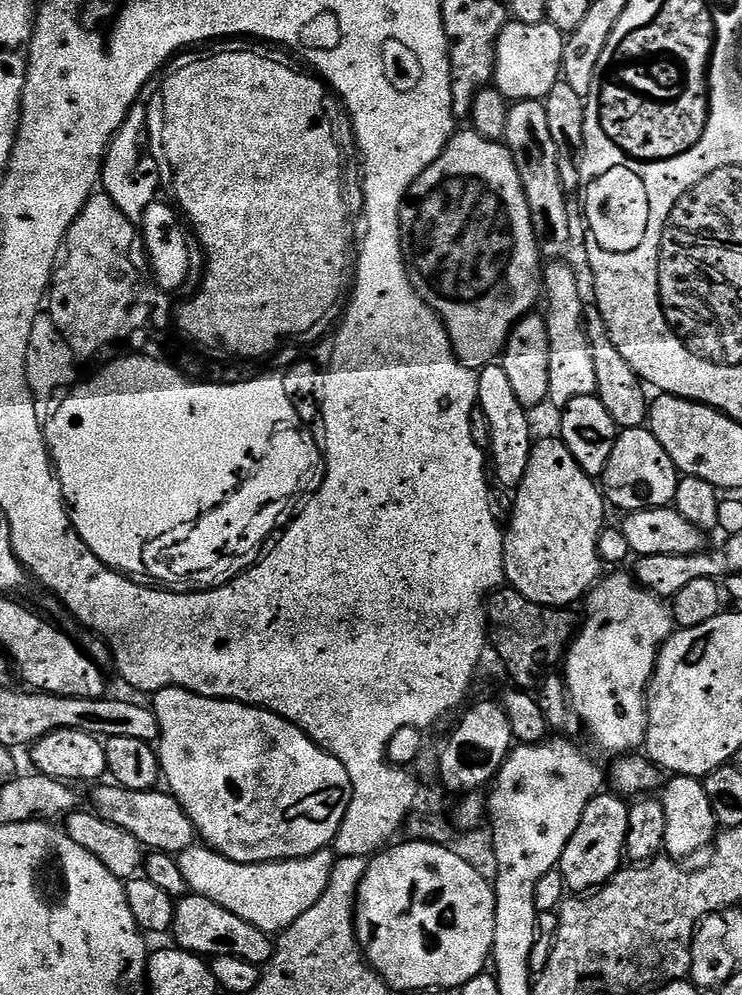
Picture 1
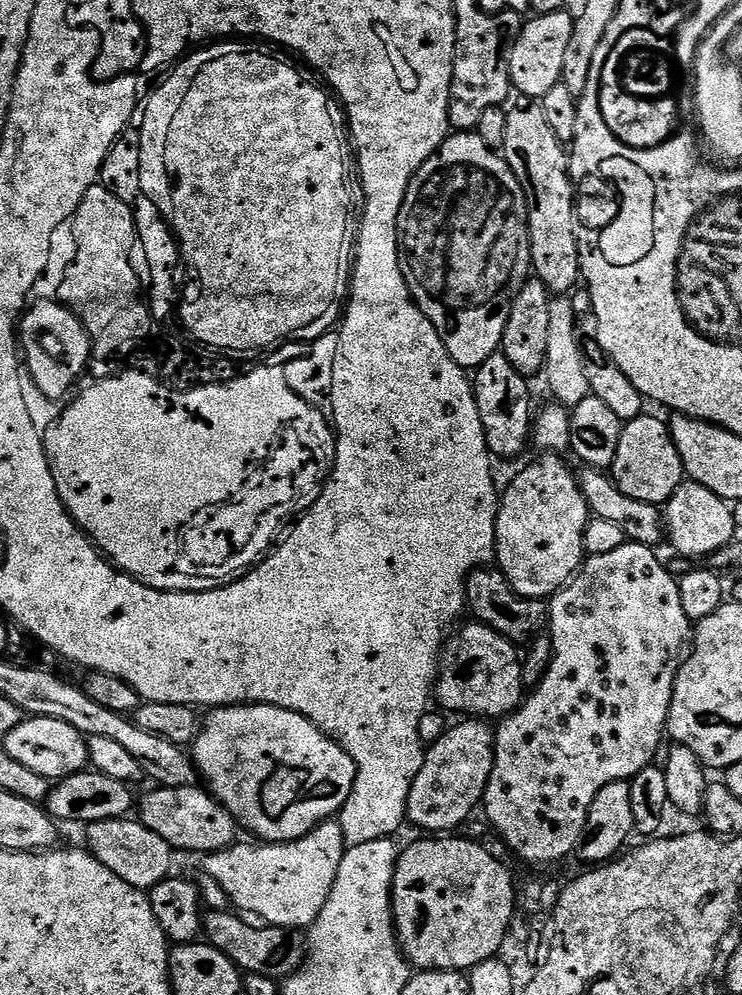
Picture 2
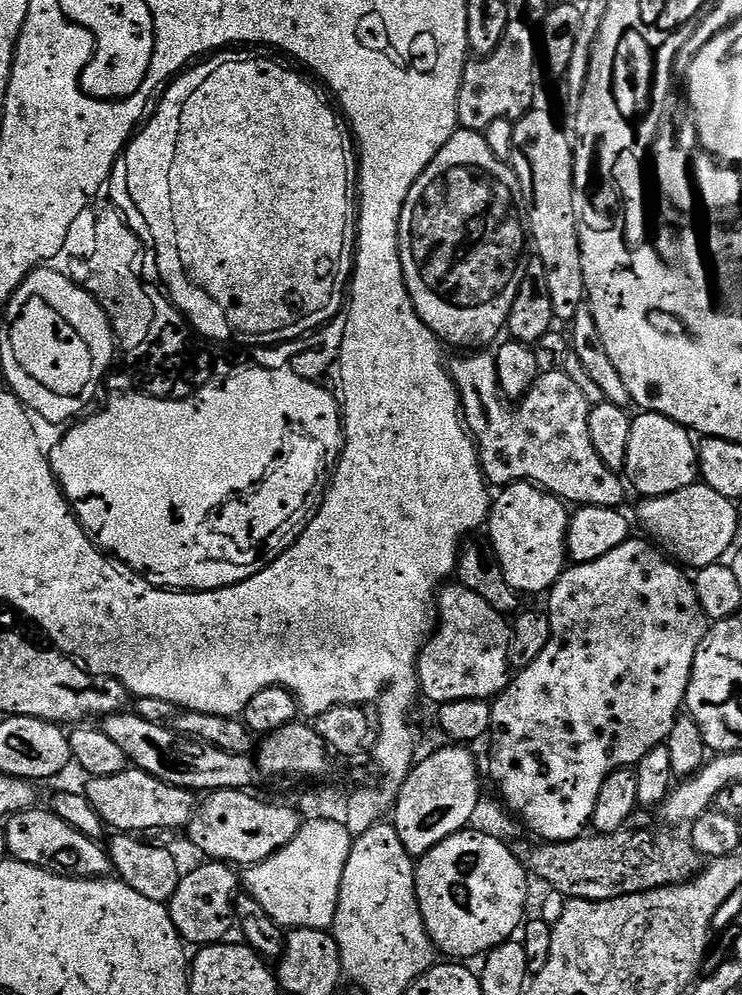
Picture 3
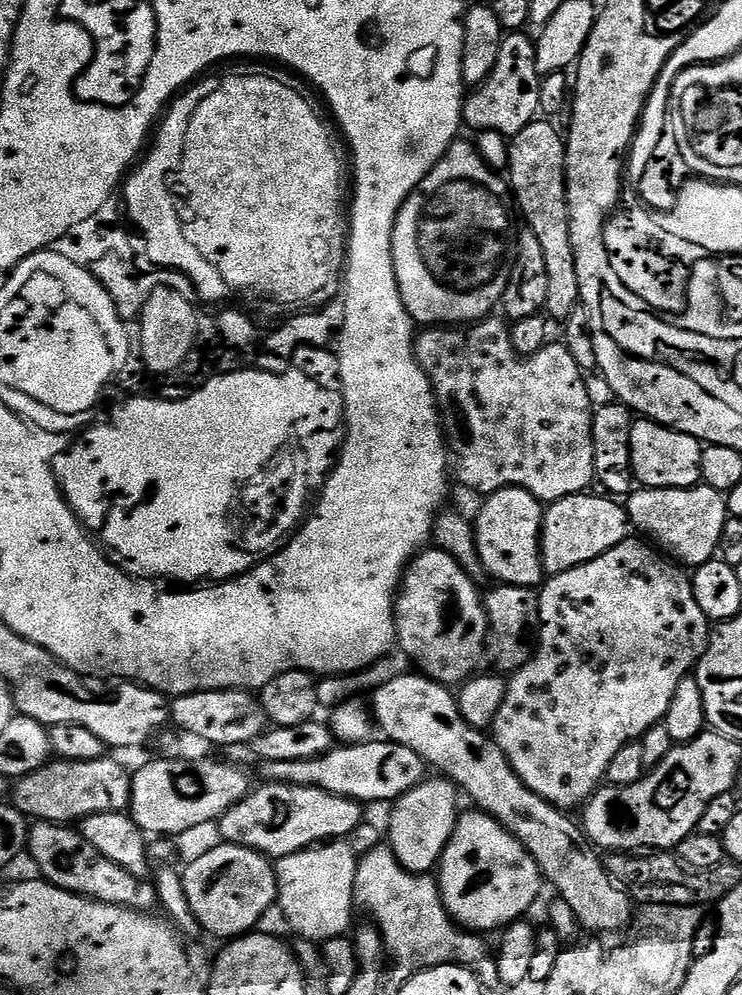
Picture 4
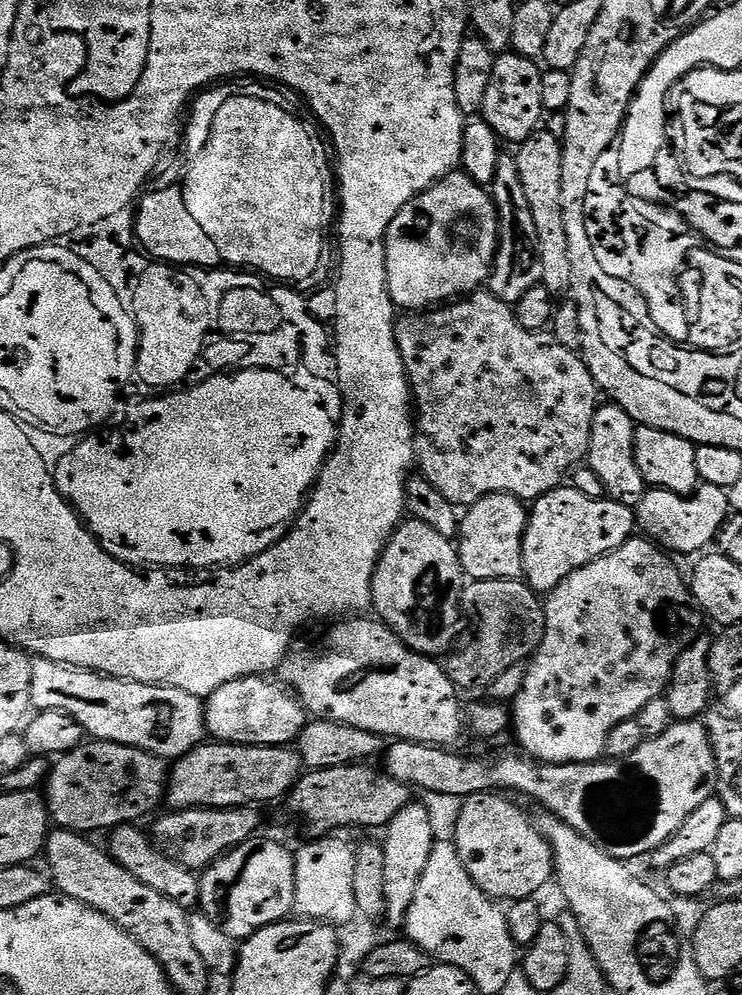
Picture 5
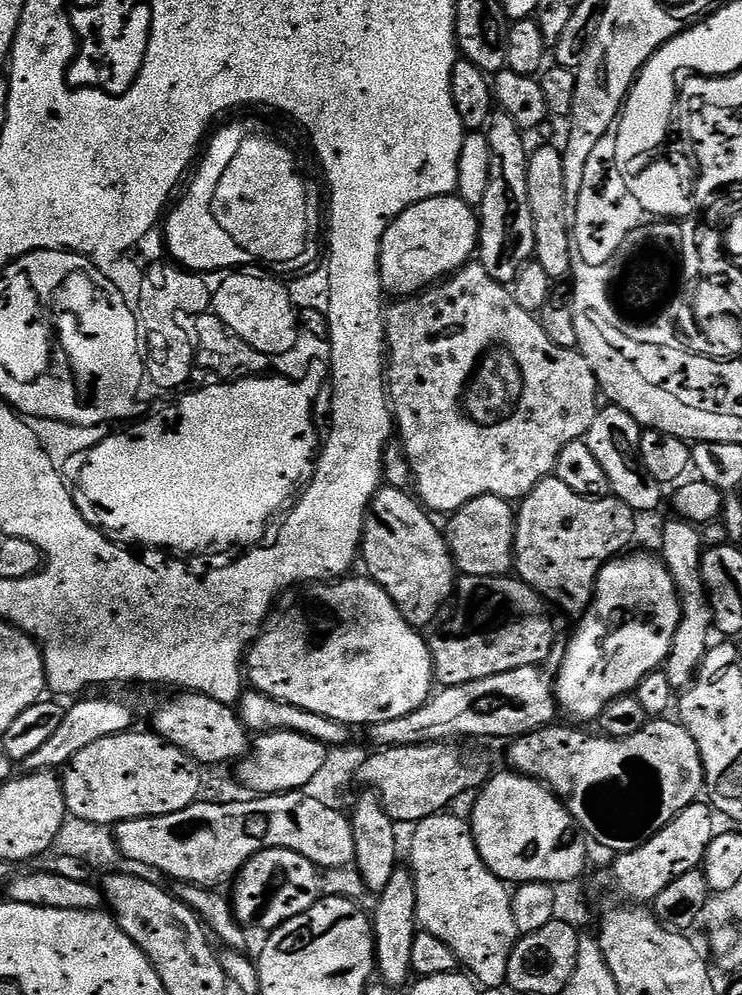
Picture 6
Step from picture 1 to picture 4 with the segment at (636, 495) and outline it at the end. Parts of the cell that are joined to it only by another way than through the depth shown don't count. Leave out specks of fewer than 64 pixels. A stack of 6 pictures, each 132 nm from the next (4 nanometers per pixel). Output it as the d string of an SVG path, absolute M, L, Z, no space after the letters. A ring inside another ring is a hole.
M637 419L630 430L630 462L637 485L646 488L695 488L701 483L705 445L690 434Z

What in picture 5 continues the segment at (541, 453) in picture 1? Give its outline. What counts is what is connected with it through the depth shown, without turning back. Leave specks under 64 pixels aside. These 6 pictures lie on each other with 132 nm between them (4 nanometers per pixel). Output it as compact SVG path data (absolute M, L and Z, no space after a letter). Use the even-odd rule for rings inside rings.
M495 492L489 496L484 496L481 498L477 504L471 505L463 513L460 522L460 535L458 537L458 551L460 553L460 565L464 567L464 575L469 581L474 580L519 580L524 575L524 531L528 525L528 518L530 512L526 507L525 501L518 499L516 496L512 496L509 492Z

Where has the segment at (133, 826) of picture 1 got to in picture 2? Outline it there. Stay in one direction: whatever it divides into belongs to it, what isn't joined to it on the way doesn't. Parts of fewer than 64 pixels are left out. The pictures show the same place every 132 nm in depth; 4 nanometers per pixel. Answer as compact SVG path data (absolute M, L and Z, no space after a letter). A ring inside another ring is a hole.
M163 786L153 787L153 792L148 792L144 796L144 801L139 801L138 820L143 823L149 830L166 842L173 850L181 848L184 852L200 852L199 854L207 854L210 852L221 852L227 848L231 848L237 843L238 825L235 818L228 813L222 805L213 798L212 793L203 787L189 786L187 788L166 788Z

